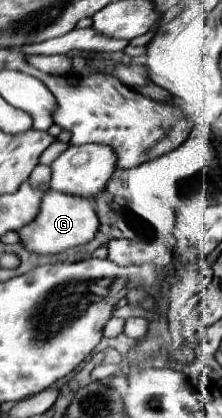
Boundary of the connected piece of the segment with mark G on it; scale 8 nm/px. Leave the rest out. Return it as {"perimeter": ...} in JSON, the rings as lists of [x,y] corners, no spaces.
{"perimeter":[[[51,190],[43,196],[41,212],[37,214],[37,218],[19,230],[19,238],[23,248],[29,250],[31,254],[47,256],[91,242],[97,234],[97,228],[99,228],[99,218],[91,206],[91,200]]]}

